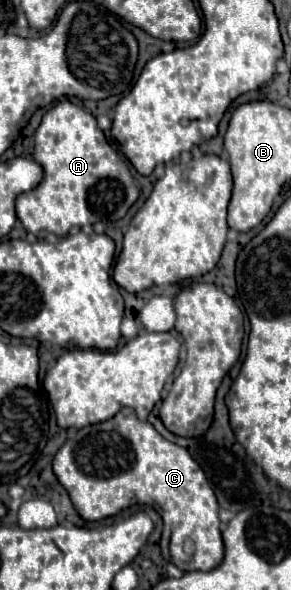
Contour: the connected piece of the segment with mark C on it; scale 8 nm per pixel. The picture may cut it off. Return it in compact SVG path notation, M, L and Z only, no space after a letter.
M121 408L113 418L91 424L85 428L79 428L73 438L67 438L67 442L59 448L59 452L53 458L53 472L57 480L67 490L73 506L77 508L79 516L83 520L103 520L107 516L113 516L129 506L129 500L135 502L151 502L161 512L165 512L167 518L171 518L171 542L169 552L171 560L177 568L189 572L189 570L213 570L219 566L223 558L223 542L221 542L221 522L217 516L219 504L217 498L201 470L201 466L191 458L191 454L165 440L149 422L141 422L135 416L133 408Z

